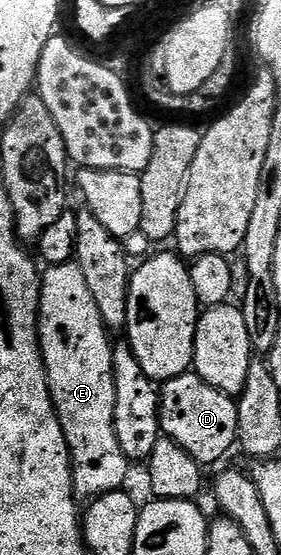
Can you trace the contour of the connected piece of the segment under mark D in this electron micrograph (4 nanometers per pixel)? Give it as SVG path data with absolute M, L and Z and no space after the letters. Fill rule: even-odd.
M193 371L165 381L160 388L160 428L196 463L209 466L222 460L238 439L238 406L235 397L208 386Z

